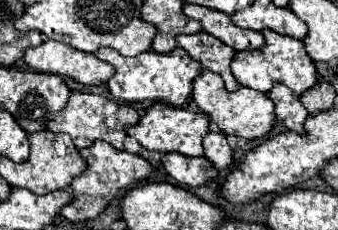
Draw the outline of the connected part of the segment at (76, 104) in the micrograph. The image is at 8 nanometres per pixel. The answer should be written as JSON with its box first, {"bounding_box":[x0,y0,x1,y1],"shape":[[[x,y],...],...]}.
{"bounding_box":[49,93,141,149],"shape":[[[75,93],[69,97],[69,103],[63,109],[63,113],[51,119],[49,129],[55,133],[69,133],[77,149],[91,147],[95,139],[103,139],[113,147],[123,149],[123,141],[127,137],[125,129],[139,123],[139,119],[141,119],[139,113],[127,103],[117,103],[113,99],[107,99],[103,95],[93,95],[93,93]]]}

